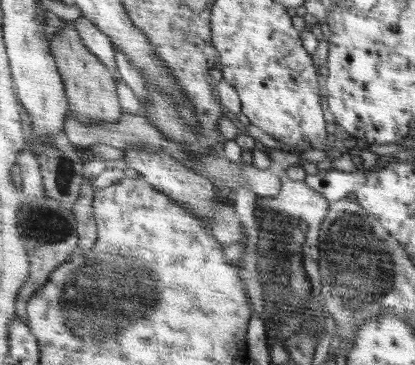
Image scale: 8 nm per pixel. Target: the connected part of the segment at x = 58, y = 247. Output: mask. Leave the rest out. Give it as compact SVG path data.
M47 196L40 207L29 206L23 201L17 211L17 224L19 238L28 251L30 259L30 274L28 281L19 292L16 298L16 316L25 324L27 322L26 304L39 288L43 288L52 272L67 259L73 258L77 253L78 236L76 231L76 220L73 217L72 209L59 204L57 200Z

